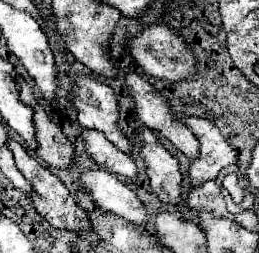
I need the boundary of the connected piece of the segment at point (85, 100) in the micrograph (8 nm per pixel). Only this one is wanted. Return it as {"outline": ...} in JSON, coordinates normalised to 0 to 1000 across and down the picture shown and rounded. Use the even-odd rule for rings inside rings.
{"outline":[[[301,304],[278,407],[301,431],[317,502],[402,526],[402,542],[456,589],[510,605],[517,573],[456,494],[456,399],[432,344],[347,304]]]}

